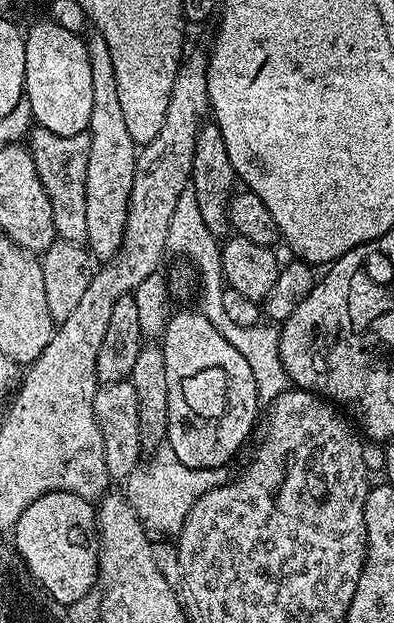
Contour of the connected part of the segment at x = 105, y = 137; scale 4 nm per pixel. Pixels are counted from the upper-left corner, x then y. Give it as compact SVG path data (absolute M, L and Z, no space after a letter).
M92 33L92 36L87 36L86 42L94 89L94 105L91 106L86 132L90 137L90 157L86 165L86 246L97 260L107 261L122 245L130 191L134 189L138 143L130 137L126 120L122 118L122 104L118 102L118 77L114 77L114 57L110 57L106 37Z

